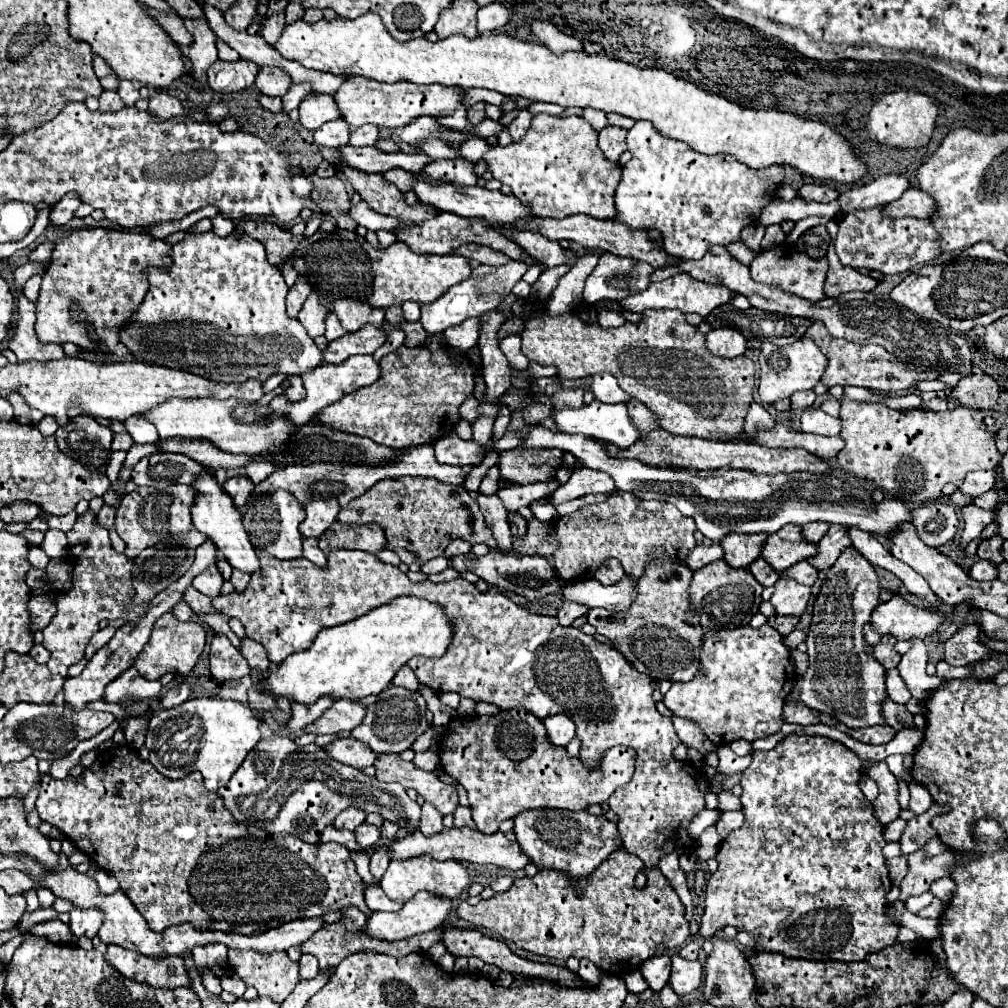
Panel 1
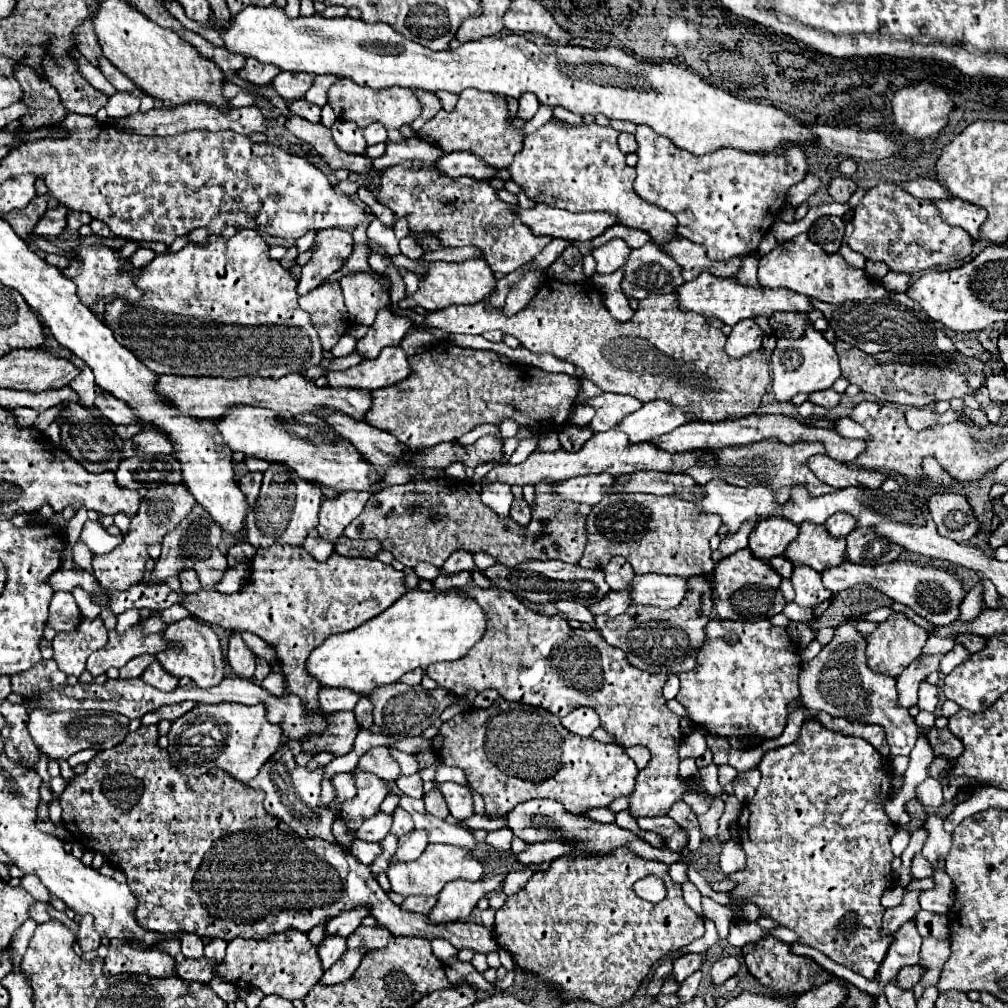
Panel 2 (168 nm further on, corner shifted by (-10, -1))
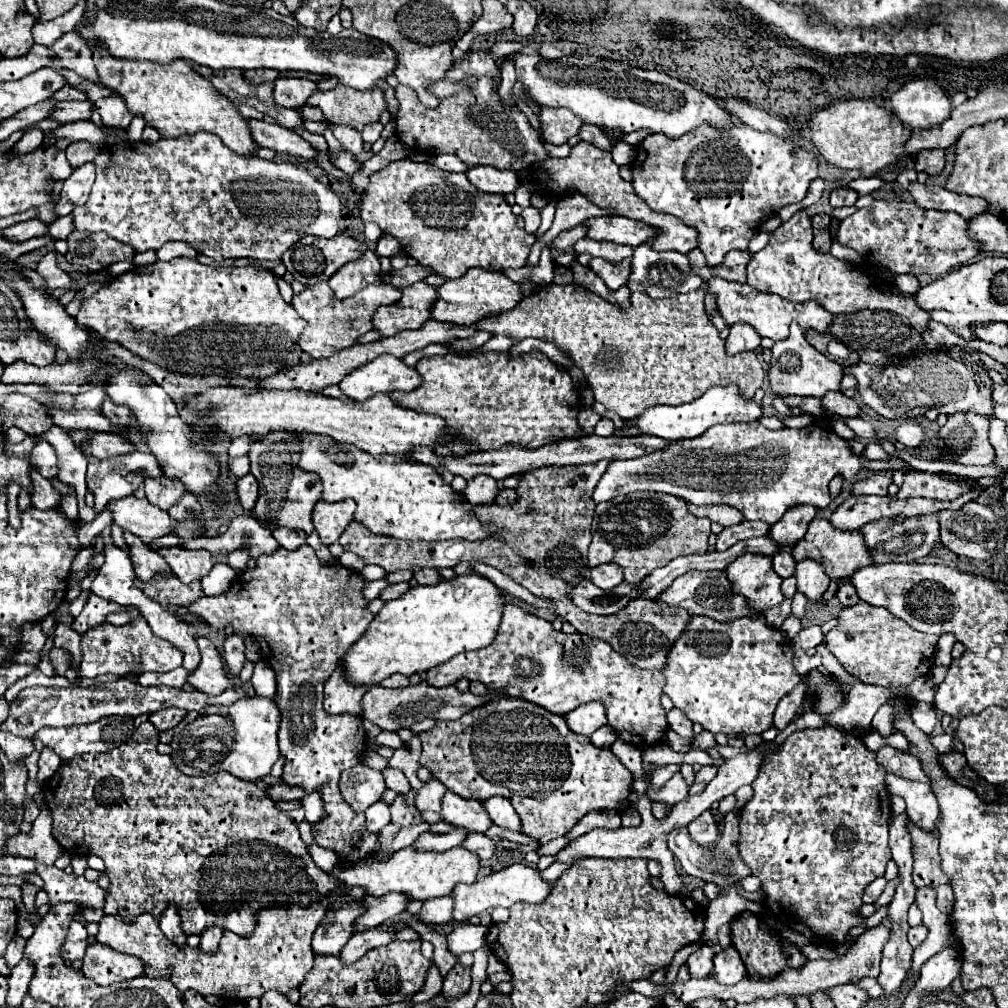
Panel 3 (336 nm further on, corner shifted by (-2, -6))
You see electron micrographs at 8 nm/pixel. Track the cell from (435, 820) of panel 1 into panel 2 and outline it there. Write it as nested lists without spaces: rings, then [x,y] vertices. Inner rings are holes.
[[[432,788],[432,792],[424,796],[424,804],[426,804],[426,810],[428,810],[432,816],[440,818],[440,820],[444,820],[444,818],[450,814],[450,812],[448,812],[448,806],[446,806],[446,802],[444,802],[444,798],[442,798],[442,794],[440,794],[436,788]]]

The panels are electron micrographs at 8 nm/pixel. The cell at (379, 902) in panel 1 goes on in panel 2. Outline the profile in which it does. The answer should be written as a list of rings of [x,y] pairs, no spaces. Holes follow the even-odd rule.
[[[410,896],[410,898],[404,900],[404,904],[400,906],[400,910],[426,914],[434,906],[434,900],[436,900],[436,896]]]

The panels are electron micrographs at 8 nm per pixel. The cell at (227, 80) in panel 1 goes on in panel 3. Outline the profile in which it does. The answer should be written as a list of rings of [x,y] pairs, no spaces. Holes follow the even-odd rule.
[[[258,69],[254,77],[250,77],[250,73],[246,73],[246,79],[252,83],[266,83],[266,81],[274,81],[278,77],[276,69]]]

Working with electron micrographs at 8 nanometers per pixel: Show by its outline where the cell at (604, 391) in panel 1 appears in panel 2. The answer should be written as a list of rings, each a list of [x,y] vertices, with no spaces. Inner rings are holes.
[[[450,342],[440,344],[434,348],[428,348],[426,352],[408,356],[410,364],[410,376],[394,386],[386,386],[380,390],[370,392],[372,394],[372,406],[366,412],[364,420],[380,430],[390,432],[396,436],[400,444],[404,444],[410,452],[422,450],[422,448],[432,448],[440,442],[456,442],[462,434],[470,432],[476,424],[500,424],[502,416],[504,418],[514,418],[520,427],[526,427],[534,433],[538,429],[542,434],[546,432],[558,432],[568,420],[570,412],[574,406],[574,398],[582,388],[582,380],[576,376],[568,374],[550,374],[540,368],[532,366],[514,366],[500,362],[498,354],[486,352],[486,350],[474,350],[474,348],[460,348]]]

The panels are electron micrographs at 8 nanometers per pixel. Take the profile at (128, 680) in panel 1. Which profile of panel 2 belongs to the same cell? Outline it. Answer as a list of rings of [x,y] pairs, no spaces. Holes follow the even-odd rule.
[[[156,660],[144,670],[144,674],[142,674],[140,678],[142,678],[146,684],[150,684],[150,686],[162,690],[162,692],[170,692],[170,690],[174,690],[174,688],[178,686],[178,678],[166,674],[166,670],[160,668],[160,664],[158,664]]]

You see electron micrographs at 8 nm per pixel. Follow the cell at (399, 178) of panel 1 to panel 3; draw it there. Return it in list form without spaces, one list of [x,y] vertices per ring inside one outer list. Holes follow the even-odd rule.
[[[410,159],[394,161],[372,173],[358,207],[364,223],[376,223],[384,235],[398,239],[406,255],[446,279],[458,279],[470,267],[498,271],[524,267],[536,243],[536,237],[524,231],[522,217],[512,213],[502,195],[478,191],[466,173],[448,173]]]

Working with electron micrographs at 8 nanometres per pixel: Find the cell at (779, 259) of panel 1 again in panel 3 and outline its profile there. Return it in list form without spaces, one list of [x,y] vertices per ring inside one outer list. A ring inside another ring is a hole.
[[[804,209],[792,215],[790,221],[782,223],[772,235],[768,245],[754,253],[748,263],[748,283],[762,293],[776,293],[782,299],[804,303],[808,299],[818,301],[826,311],[838,313],[858,313],[862,309],[886,309],[908,317],[914,329],[924,331],[930,323],[930,315],[918,307],[914,295],[906,295],[884,283],[882,287],[872,283],[856,265],[844,259],[836,259],[830,253],[820,253],[812,247],[812,225]]]

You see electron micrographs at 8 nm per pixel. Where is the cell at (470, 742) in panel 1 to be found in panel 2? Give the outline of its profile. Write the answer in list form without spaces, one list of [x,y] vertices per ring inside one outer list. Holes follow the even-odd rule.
[[[500,700],[486,710],[468,710],[456,714],[452,720],[440,726],[440,734],[434,738],[434,750],[446,766],[458,766],[464,770],[470,786],[482,794],[486,804],[486,816],[506,816],[514,806],[532,798],[550,798],[560,802],[572,814],[586,814],[592,808],[602,808],[616,798],[634,792],[638,768],[634,760],[618,744],[602,744],[592,738],[580,738],[562,728],[560,718],[554,714]]]

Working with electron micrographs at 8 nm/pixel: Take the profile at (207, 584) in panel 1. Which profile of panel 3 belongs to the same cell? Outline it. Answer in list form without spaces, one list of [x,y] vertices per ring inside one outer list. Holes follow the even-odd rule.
[[[160,547],[158,553],[164,557],[168,567],[172,569],[172,573],[182,583],[202,579],[204,575],[210,573],[210,569],[214,565],[212,555],[208,551],[202,551],[202,549],[190,551],[190,549],[182,549],[182,547]]]

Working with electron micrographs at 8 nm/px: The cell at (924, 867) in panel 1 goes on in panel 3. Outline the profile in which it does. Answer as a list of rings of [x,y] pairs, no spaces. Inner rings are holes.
[[[886,919],[874,927],[874,929],[868,929],[866,933],[862,933],[856,943],[846,951],[846,955],[842,957],[836,957],[832,961],[826,961],[826,959],[816,959],[816,961],[806,961],[806,965],[802,965],[800,969],[784,969],[780,971],[776,977],[770,977],[770,979],[742,979],[740,983],[736,985],[720,985],[714,977],[706,977],[706,979],[688,979],[686,983],[680,983],[680,981],[674,981],[672,987],[666,987],[666,985],[654,985],[652,981],[648,979],[636,979],[636,981],[630,981],[628,987],[630,991],[636,991],[636,993],[642,993],[646,997],[654,997],[654,999],[664,999],[664,995],[668,991],[672,991],[680,1001],[684,1001],[686,1005],[696,1001],[696,999],[702,999],[702,997],[718,997],[722,1001],[728,1001],[728,999],[734,999],[736,1003],[750,1003],[758,997],[776,997],[776,995],[788,995],[788,997],[796,997],[796,995],[804,995],[804,997],[810,997],[810,993],[818,991],[818,989],[832,989],[836,985],[844,985],[844,983],[856,983],[864,977],[878,977],[880,975],[880,955],[882,955],[882,945],[886,943]]]

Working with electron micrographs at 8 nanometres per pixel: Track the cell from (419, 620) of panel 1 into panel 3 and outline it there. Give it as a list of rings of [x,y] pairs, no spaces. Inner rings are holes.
[[[470,571],[432,587],[414,585],[402,597],[384,603],[366,633],[342,657],[344,675],[358,685],[378,685],[382,679],[400,673],[426,673],[458,653],[488,647],[500,627],[506,605],[504,591],[490,579]]]

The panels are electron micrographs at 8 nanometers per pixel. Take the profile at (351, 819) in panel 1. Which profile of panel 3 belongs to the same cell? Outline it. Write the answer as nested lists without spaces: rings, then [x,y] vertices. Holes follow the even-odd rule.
[[[362,763],[342,771],[340,793],[354,811],[366,811],[374,801],[382,797],[384,789],[386,785],[384,785],[382,771],[370,769]]]

